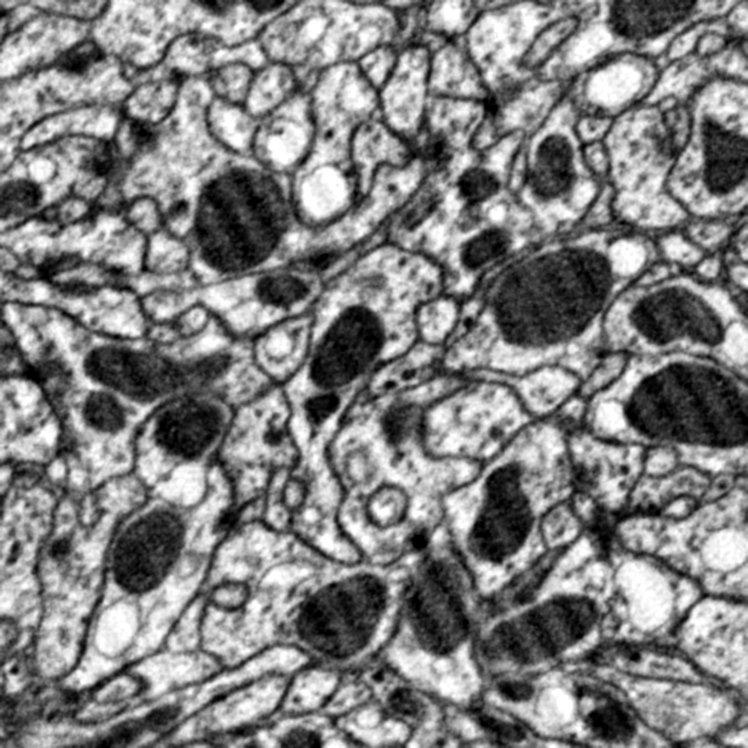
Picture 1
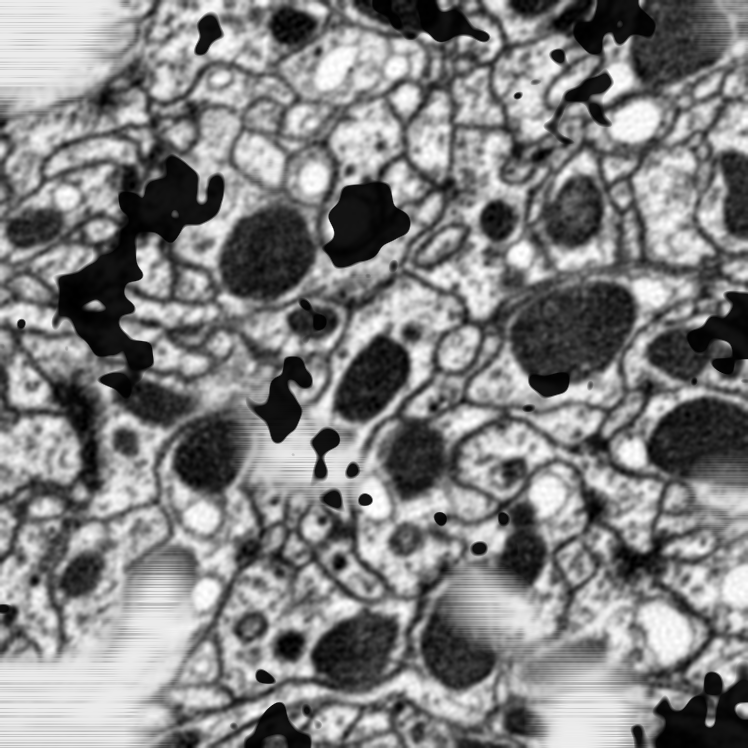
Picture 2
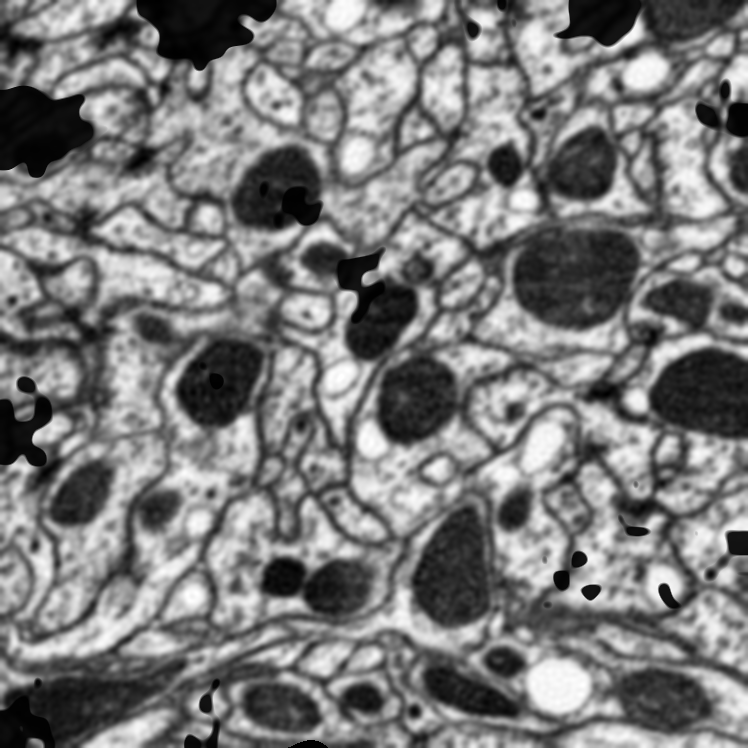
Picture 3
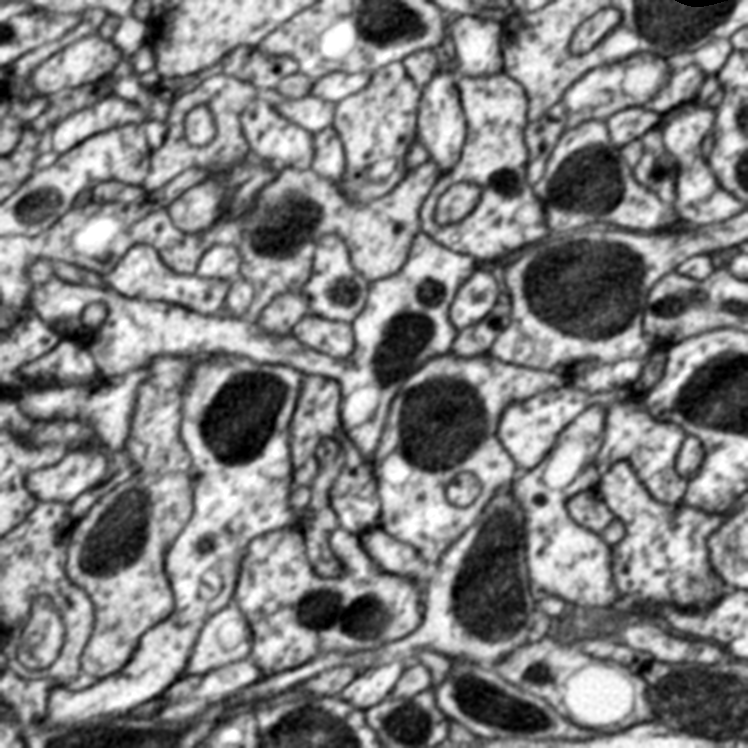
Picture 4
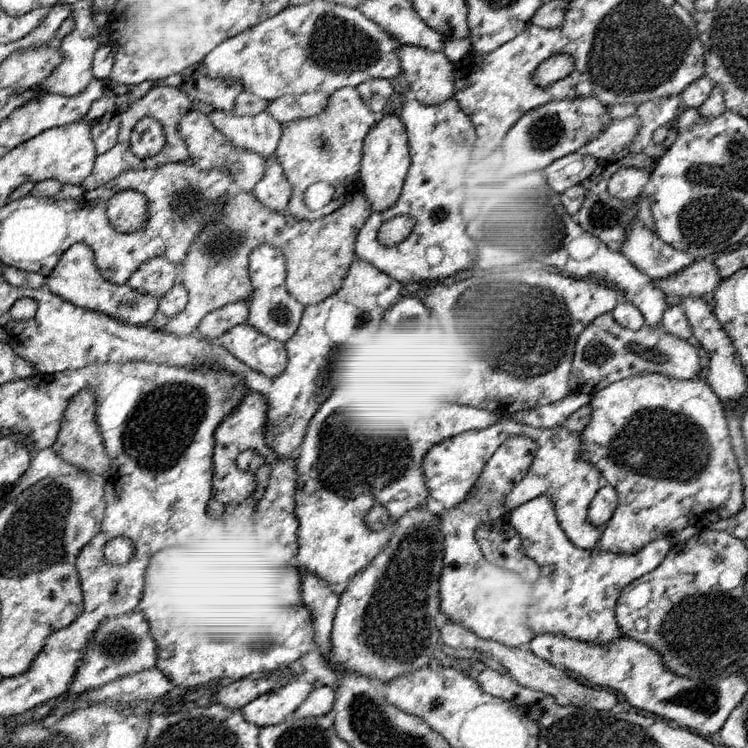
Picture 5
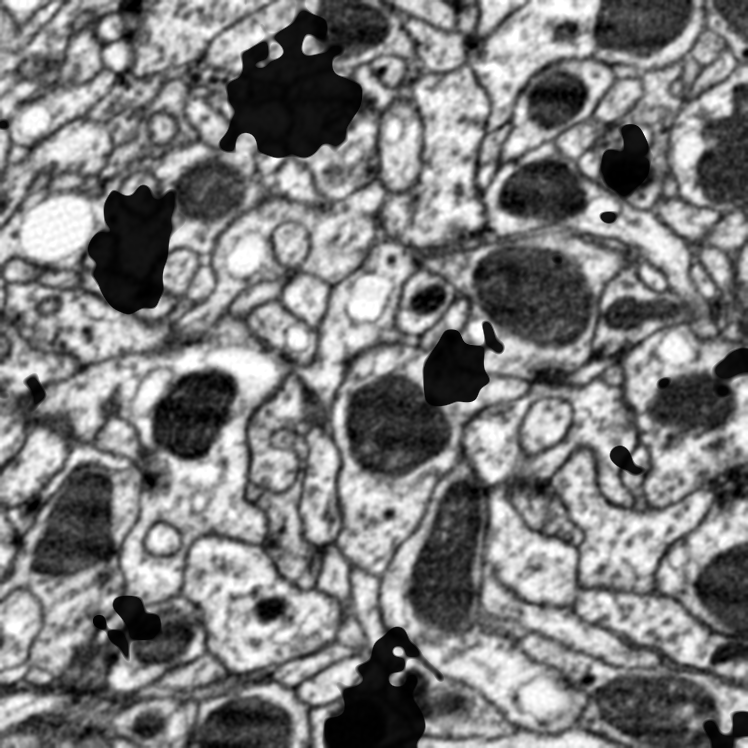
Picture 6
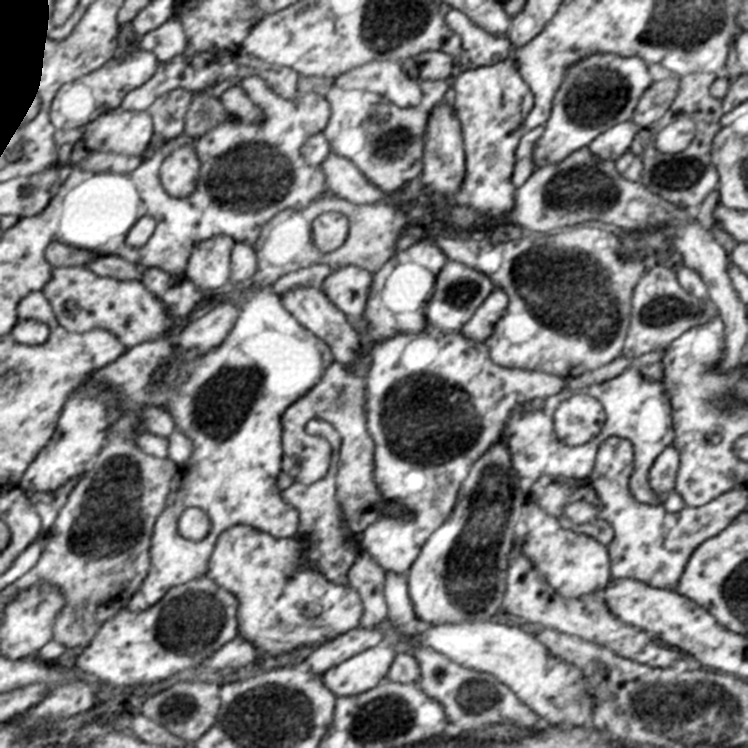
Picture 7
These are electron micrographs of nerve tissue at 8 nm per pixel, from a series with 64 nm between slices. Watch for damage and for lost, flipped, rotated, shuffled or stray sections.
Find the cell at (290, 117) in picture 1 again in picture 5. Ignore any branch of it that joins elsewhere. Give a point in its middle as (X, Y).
(274, 192)

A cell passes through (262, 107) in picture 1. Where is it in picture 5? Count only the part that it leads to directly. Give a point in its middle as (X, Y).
(291, 108)

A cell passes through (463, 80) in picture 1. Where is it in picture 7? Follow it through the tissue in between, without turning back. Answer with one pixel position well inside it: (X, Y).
(484, 49)

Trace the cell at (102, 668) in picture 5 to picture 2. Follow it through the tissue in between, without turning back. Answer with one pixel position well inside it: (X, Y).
(203, 666)

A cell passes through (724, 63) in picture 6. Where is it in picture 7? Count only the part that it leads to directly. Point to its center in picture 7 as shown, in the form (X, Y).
(744, 88)

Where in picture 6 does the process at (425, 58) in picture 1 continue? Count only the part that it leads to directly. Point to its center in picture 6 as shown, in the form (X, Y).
(400, 139)

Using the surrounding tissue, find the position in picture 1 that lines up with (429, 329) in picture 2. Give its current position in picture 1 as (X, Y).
(406, 296)

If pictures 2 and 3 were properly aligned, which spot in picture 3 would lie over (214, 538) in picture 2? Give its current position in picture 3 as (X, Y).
(212, 470)

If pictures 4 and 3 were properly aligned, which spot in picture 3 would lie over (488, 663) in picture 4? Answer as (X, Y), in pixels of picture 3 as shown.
(447, 643)

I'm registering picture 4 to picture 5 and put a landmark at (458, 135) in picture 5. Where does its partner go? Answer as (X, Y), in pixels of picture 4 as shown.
(511, 101)

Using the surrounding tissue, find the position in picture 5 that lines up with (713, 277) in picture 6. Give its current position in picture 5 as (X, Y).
(688, 321)

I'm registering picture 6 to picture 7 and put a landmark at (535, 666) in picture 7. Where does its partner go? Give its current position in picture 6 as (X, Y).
(509, 670)

